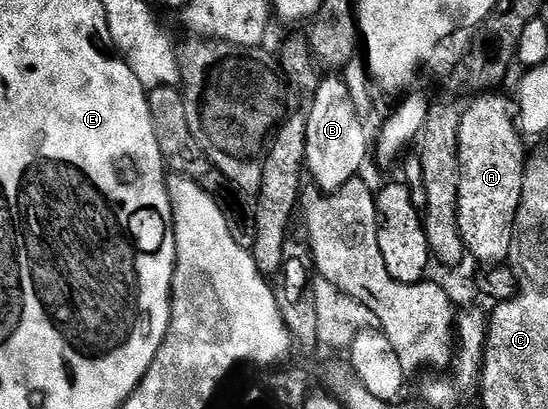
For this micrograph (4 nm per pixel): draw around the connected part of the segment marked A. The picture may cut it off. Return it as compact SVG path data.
M480 94L468 104L468 109L460 112L458 126L458 166L460 185L458 186L458 226L464 243L465 253L472 256L480 266L500 266L510 254L512 223L522 198L522 178L524 177L525 141L516 131L513 109L500 94Z

